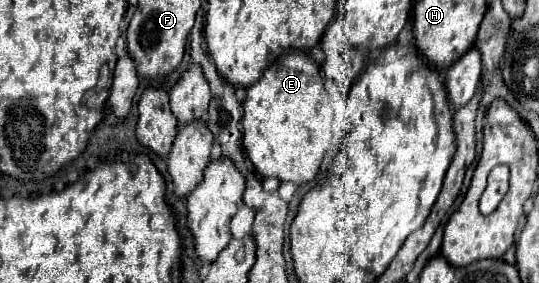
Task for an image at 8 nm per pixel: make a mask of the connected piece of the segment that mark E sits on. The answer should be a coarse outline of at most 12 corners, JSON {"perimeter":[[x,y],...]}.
{"perimeter":[[286,51],[246,91],[264,177],[310,183],[332,145],[320,65]]}

